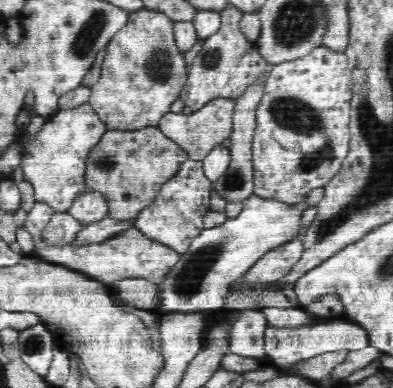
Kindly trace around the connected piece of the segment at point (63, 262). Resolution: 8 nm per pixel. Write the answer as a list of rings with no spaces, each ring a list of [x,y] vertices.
[[[36,202],[36,205],[27,213],[24,228],[34,240],[35,251],[33,255],[37,255],[34,257],[41,257],[49,264],[64,266],[74,272],[86,275],[88,278],[101,281],[105,285],[110,285],[127,277],[142,278],[156,284],[182,257],[182,253],[178,250],[150,238],[138,228],[102,243],[80,243],[72,240],[61,244],[52,244],[46,240],[45,231],[54,214],[54,209],[44,202]]]

